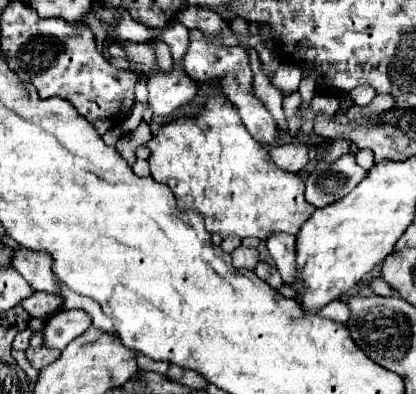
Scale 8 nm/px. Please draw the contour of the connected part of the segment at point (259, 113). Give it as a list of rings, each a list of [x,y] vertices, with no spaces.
[[[190,30],[190,44],[188,44],[188,52],[184,56],[184,68],[186,68],[188,76],[198,80],[198,82],[212,82],[212,80],[218,80],[218,76],[224,76],[220,80],[220,86],[222,86],[224,94],[228,96],[228,100],[232,104],[236,104],[244,126],[250,130],[250,134],[258,142],[274,146],[282,138],[282,134],[278,132],[278,128],[274,124],[274,118],[270,116],[266,106],[254,94],[248,52],[240,46],[215,46],[209,42],[210,38],[213,38],[213,36],[198,32],[198,30]]]

